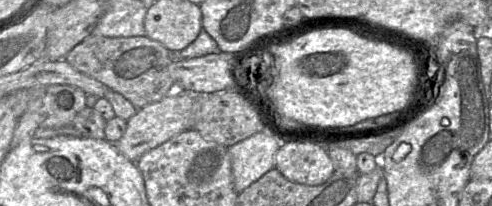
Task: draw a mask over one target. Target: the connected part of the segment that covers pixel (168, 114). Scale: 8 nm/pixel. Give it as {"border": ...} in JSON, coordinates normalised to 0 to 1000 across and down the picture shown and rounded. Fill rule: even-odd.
{"border":[[[380,442],[356,466],[333,471],[321,495],[309,495],[258,583],[258,626],[246,675],[234,694],[238,728],[264,782],[276,786],[299,733],[323,709],[364,646],[392,621],[390,471]]]}

